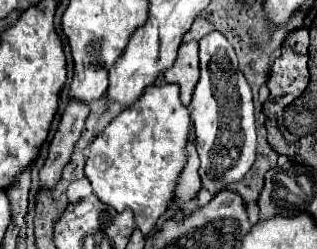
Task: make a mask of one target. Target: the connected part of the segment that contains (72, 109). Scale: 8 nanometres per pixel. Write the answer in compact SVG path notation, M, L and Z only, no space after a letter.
M68 103L66 111L62 113L58 131L54 139L50 141L48 159L44 167L40 169L40 191L42 189L54 189L62 177L62 169L70 161L70 155L74 151L74 143L80 139L80 133L84 129L86 117L90 109L86 103Z

